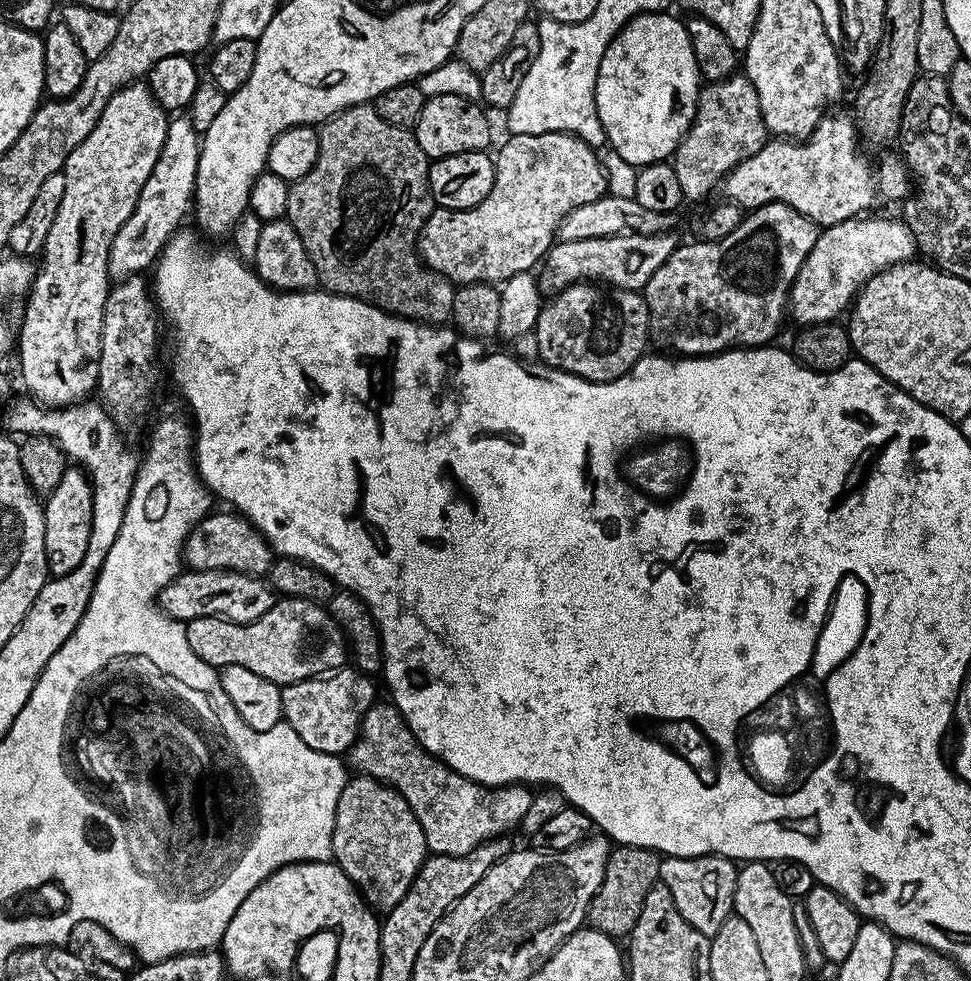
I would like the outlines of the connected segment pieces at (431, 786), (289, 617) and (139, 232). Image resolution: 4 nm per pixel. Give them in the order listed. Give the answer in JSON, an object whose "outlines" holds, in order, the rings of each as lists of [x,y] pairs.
{"outlines":[[[[377,702],[373,704],[363,720],[360,722],[360,734],[356,743],[348,749],[346,760],[349,765],[356,767],[355,771],[361,776],[372,776],[396,789],[416,812],[418,822],[424,831],[428,843],[429,853],[438,856],[461,856],[470,854],[480,844],[487,840],[494,840],[508,834],[512,827],[516,828],[523,822],[523,815],[530,809],[530,802],[534,795],[531,787],[521,783],[509,784],[502,788],[488,788],[484,784],[474,782],[462,774],[458,774],[438,756],[431,756],[416,740],[416,735],[402,718],[402,714],[391,702]]],[[[293,596],[277,599],[276,605],[269,612],[249,624],[235,624],[220,616],[207,616],[187,621],[184,629],[190,642],[190,650],[198,654],[201,665],[213,664],[213,669],[216,670],[226,666],[246,666],[246,670],[254,670],[254,674],[262,674],[262,678],[270,678],[270,682],[281,686],[331,674],[345,667],[350,660],[350,645],[344,631],[341,630],[339,622],[330,615],[327,607],[316,604],[313,600]]],[[[180,114],[169,119],[166,130],[166,142],[162,146],[162,154],[158,154],[158,162],[154,162],[154,170],[142,186],[138,202],[126,218],[122,230],[114,234],[114,242],[108,255],[108,275],[112,278],[123,278],[143,273],[143,268],[151,269],[159,260],[161,252],[169,240],[176,235],[184,215],[189,215],[196,195],[196,175],[198,174],[198,158],[200,146],[198,133],[187,115]]]]}

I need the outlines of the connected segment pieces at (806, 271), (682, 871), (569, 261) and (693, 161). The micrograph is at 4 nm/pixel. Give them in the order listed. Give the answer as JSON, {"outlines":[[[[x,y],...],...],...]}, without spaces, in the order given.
{"outlines":[[[[871,216],[843,220],[837,224],[827,225],[821,231],[820,237],[814,242],[814,250],[810,250],[810,254],[806,254],[806,262],[802,262],[802,266],[792,283],[792,290],[788,294],[790,316],[791,319],[793,316],[797,320],[797,325],[827,324],[835,321],[839,317],[836,315],[844,307],[845,311],[853,303],[854,297],[871,276],[895,264],[911,261],[915,257],[912,255],[917,255],[916,243],[903,219],[883,220],[880,216]]],[[[664,856],[660,862],[659,883],[670,890],[674,906],[678,906],[678,914],[682,914],[694,930],[711,938],[718,926],[733,915],[737,871],[737,865],[725,856]]],[[[629,232],[626,236],[586,238],[583,242],[560,240],[553,243],[542,261],[538,272],[541,289],[552,294],[559,289],[568,288],[571,284],[584,281],[640,292],[646,282],[650,282],[654,270],[658,270],[658,266],[662,266],[672,257],[673,250],[678,246],[678,240],[674,237],[672,234],[643,236]]],[[[733,74],[726,80],[705,83],[700,90],[692,124],[680,140],[680,145],[677,146],[674,159],[671,161],[673,170],[678,174],[678,183],[682,185],[685,201],[700,200],[703,196],[710,195],[715,188],[719,189],[727,176],[746,158],[758,154],[758,150],[765,143],[766,129],[758,102],[758,94],[747,76]]]]}

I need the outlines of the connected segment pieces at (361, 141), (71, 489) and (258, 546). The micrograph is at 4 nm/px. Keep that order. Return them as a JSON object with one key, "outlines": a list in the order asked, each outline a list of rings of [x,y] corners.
{"outlines":[[[[371,103],[355,104],[352,108],[345,108],[343,112],[331,116],[329,120],[325,120],[323,124],[319,125],[318,131],[320,134],[318,160],[314,162],[310,174],[306,174],[301,180],[291,181],[290,202],[288,203],[288,215],[286,217],[294,226],[294,230],[298,230],[298,238],[302,238],[302,246],[306,246],[306,250],[314,262],[317,281],[327,291],[335,295],[349,296],[355,300],[373,304],[375,308],[381,308],[383,312],[390,312],[393,316],[402,316],[405,320],[418,320],[422,324],[447,325],[452,318],[452,307],[454,306],[454,294],[457,285],[453,284],[451,280],[447,280],[442,274],[438,274],[432,268],[427,267],[421,260],[419,251],[417,251],[420,231],[427,222],[428,216],[432,213],[434,205],[428,185],[430,158],[422,150],[422,146],[418,146],[415,131],[399,128],[390,122],[386,122],[386,118],[378,115]]],[[[79,466],[65,467],[58,486],[43,501],[46,526],[46,558],[48,571],[53,577],[70,574],[86,558],[86,546],[90,546],[90,522],[94,514],[92,482],[87,472]]],[[[235,510],[224,511],[228,512],[213,511],[192,527],[192,533],[184,540],[183,563],[189,569],[197,572],[227,570],[228,572],[247,572],[250,576],[258,577],[263,577],[265,574],[271,573],[274,553],[272,547],[268,545],[268,541],[264,539],[263,534],[241,513]]]]}

